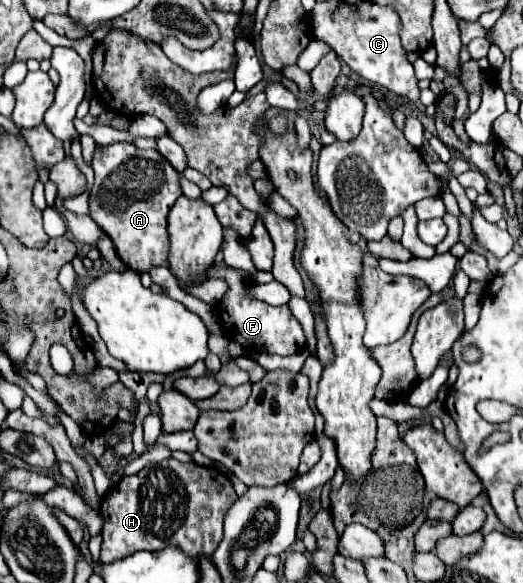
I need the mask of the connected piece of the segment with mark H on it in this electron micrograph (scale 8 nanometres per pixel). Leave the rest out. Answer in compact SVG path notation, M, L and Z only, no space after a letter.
M177 459L149 463L139 473L123 477L103 495L101 515L105 525L99 559L103 565L109 565L143 549L171 545L183 547L187 555L213 555L223 539L223 519L235 499L237 493L229 477L215 467L181 463Z

